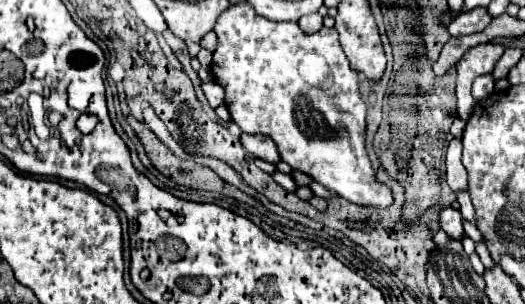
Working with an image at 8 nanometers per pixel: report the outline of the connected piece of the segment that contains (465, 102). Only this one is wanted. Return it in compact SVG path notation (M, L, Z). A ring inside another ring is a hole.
M478 44L464 52L460 62L456 64L458 70L458 86L456 86L456 96L458 96L458 116L462 120L468 120L476 100L470 96L470 88L476 76L480 74L492 74L496 62L502 56L502 46L500 44Z

